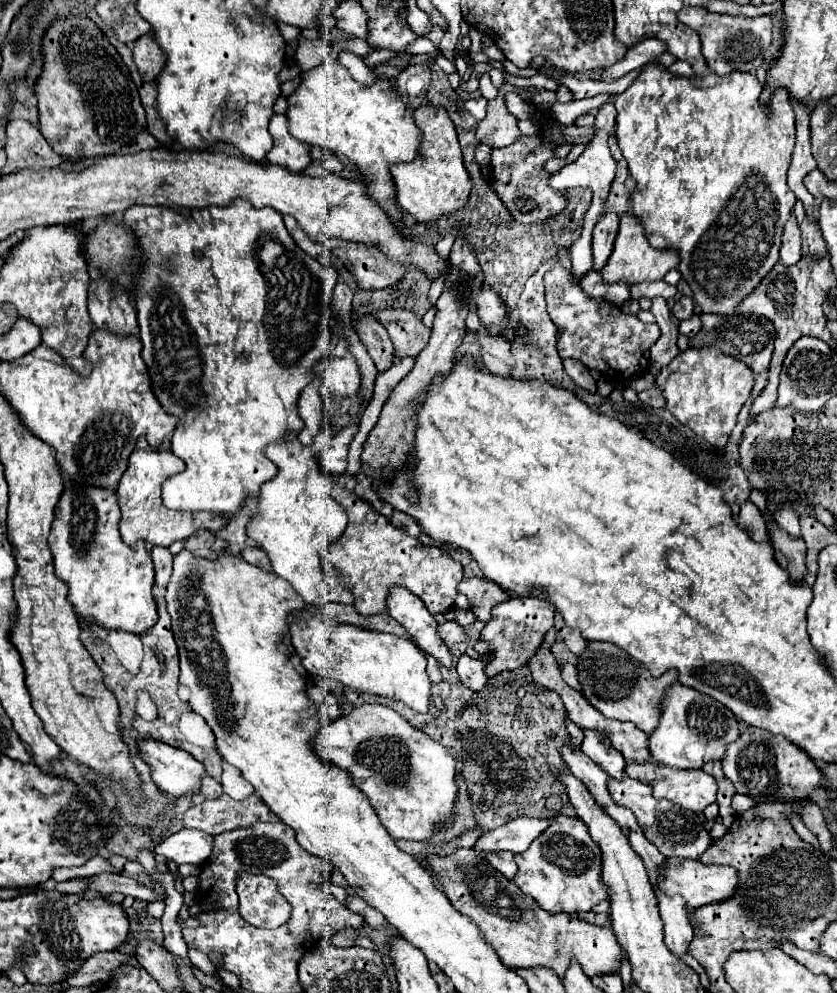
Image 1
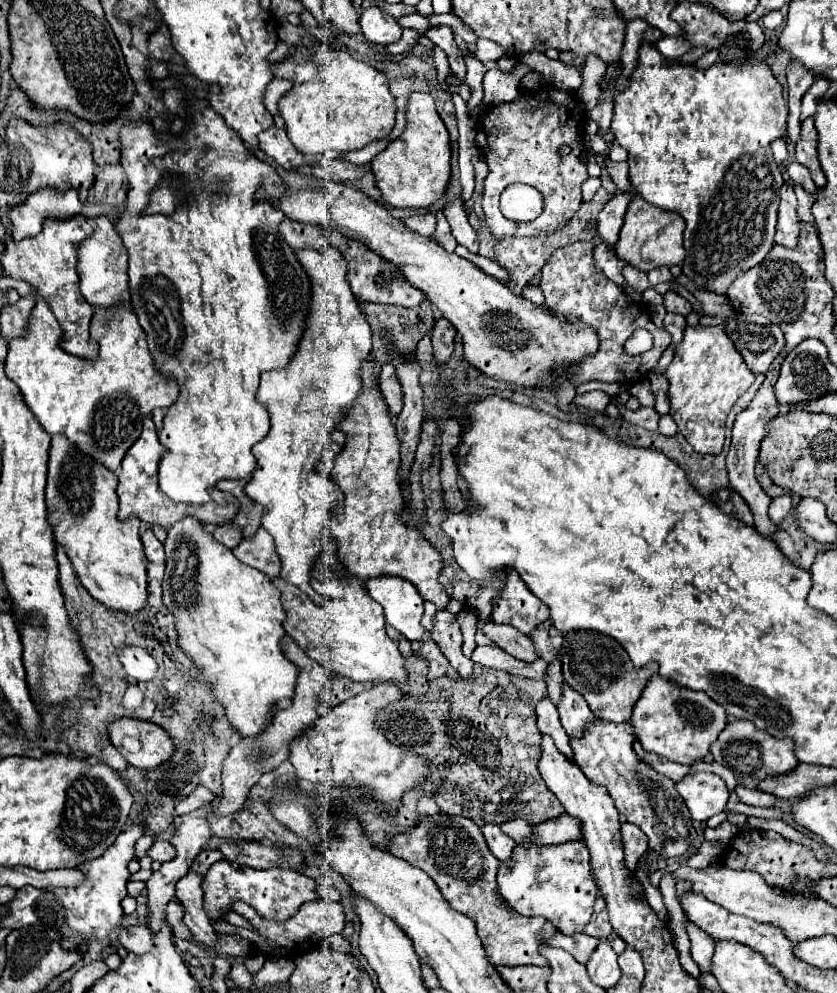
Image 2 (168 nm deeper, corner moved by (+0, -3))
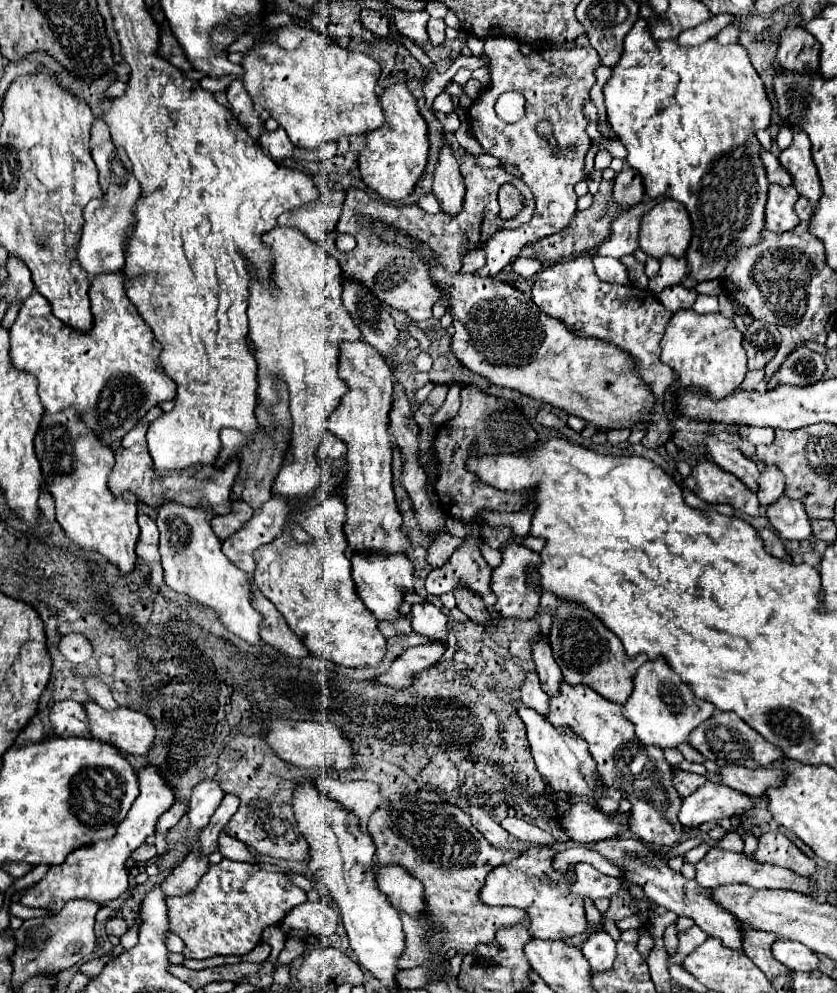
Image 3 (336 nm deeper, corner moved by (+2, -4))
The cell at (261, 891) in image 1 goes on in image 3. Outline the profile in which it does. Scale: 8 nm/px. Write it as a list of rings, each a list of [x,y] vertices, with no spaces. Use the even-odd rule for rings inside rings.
[[[223,858],[219,864],[209,864],[207,872],[201,876],[199,884],[189,894],[165,900],[169,930],[185,942],[185,950],[183,950],[185,958],[245,956],[261,942],[261,934],[265,928],[281,924],[283,916],[303,902],[307,902],[305,892],[293,886],[283,872],[273,874],[273,872],[261,870],[257,864],[233,862],[227,858]]]

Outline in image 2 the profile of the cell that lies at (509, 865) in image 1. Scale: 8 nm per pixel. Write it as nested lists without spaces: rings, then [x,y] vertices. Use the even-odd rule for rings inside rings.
[[[485,825],[481,829],[481,833],[489,845],[489,851],[499,859],[499,863],[511,861],[511,851],[515,847],[515,841],[511,837],[501,833],[501,829],[497,825]]]

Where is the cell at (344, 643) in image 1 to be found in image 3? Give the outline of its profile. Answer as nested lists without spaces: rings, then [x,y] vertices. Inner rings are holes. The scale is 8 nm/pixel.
[[[329,496],[329,498],[325,498],[321,504],[317,504],[317,506],[313,506],[313,508],[307,508],[305,512],[299,512],[291,522],[297,524],[299,528],[303,528],[303,530],[311,536],[311,542],[297,542],[297,540],[291,538],[289,530],[283,530],[283,534],[277,536],[273,542],[269,542],[269,544],[265,544],[265,546],[259,546],[259,548],[255,550],[255,554],[253,554],[255,564],[257,564],[257,568],[255,568],[255,572],[253,572],[253,582],[255,582],[255,586],[261,590],[261,594],[263,594],[265,598],[269,598],[269,600],[277,606],[277,610],[285,616],[285,620],[287,620],[287,624],[291,626],[291,630],[293,630],[297,636],[301,636],[303,644],[307,646],[307,650],[309,650],[311,654],[315,654],[315,656],[325,656],[325,658],[329,658],[329,660],[333,660],[335,664],[341,664],[341,666],[365,666],[365,664],[369,664],[369,666],[379,666],[381,660],[383,660],[383,656],[385,656],[385,650],[387,650],[387,648],[385,648],[387,640],[385,640],[385,636],[383,636],[383,634],[379,632],[379,628],[377,628],[377,618],[371,614],[371,610],[367,610],[367,606],[365,606],[365,604],[361,602],[361,598],[357,596],[355,584],[353,584],[353,580],[351,580],[351,562],[349,562],[349,558],[347,558],[347,548],[349,548],[349,544],[345,542],[345,532],[343,532],[343,524],[345,524],[345,502],[343,502],[343,498],[339,498],[339,496]]]

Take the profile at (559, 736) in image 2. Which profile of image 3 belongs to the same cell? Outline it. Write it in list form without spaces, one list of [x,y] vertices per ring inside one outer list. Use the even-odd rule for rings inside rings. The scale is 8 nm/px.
[[[535,670],[525,672],[525,680],[521,684],[521,698],[527,706],[533,706],[535,710],[539,710],[541,716],[547,714],[549,696],[545,696],[545,692],[541,690],[541,682],[539,682],[539,676],[535,674]]]

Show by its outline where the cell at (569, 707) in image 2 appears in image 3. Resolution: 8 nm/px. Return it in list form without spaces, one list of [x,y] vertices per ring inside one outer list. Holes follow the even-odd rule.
[[[539,634],[539,638],[533,640],[533,662],[535,662],[535,670],[541,678],[541,686],[543,690],[553,696],[557,694],[557,686],[563,680],[563,674],[557,666],[557,662],[553,660],[551,654],[551,646],[547,642],[547,638],[543,634]]]

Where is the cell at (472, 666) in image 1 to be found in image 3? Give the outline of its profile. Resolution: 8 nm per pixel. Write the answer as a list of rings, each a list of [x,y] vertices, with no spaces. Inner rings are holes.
[[[431,602],[413,604],[411,626],[415,632],[431,640],[447,640],[447,616]]]

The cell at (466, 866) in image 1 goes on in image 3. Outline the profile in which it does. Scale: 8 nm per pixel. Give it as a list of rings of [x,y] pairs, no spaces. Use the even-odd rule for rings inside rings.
[[[421,788],[409,796],[391,796],[371,814],[367,828],[377,846],[375,862],[379,866],[403,866],[425,888],[425,920],[403,918],[405,952],[399,958],[401,968],[421,966],[429,960],[429,934],[435,930],[443,934],[439,948],[443,954],[451,948],[465,950],[469,954],[477,944],[493,942],[495,932],[501,926],[527,918],[523,910],[489,908],[479,902],[479,890],[485,884],[487,874],[493,868],[515,860],[521,852],[491,846],[483,834],[473,828],[469,814],[441,800],[437,792]]]

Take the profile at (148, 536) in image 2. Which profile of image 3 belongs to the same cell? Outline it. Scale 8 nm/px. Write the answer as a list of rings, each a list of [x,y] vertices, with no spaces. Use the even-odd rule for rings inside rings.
[[[139,512],[137,522],[139,522],[139,528],[141,528],[139,540],[145,542],[145,544],[157,544],[159,542],[159,530],[155,526],[155,520],[151,520],[147,514]]]

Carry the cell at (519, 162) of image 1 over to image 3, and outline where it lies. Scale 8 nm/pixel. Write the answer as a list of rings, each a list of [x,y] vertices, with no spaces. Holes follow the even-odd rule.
[[[493,36],[493,38],[485,40],[485,54],[491,58],[491,64],[489,64],[491,84],[487,86],[485,92],[481,92],[475,98],[473,106],[469,108],[469,126],[471,126],[471,132],[479,140],[479,144],[487,150],[487,154],[491,154],[497,160],[501,160],[501,164],[515,166],[523,174],[521,178],[529,186],[529,190],[535,194],[535,202],[537,202],[537,208],[535,208],[535,214],[533,214],[531,222],[527,222],[525,226],[519,226],[515,230],[501,230],[501,234],[495,234],[489,240],[489,246],[485,246],[487,264],[481,270],[477,270],[475,274],[481,276],[481,278],[493,278],[511,260],[515,260],[519,256],[519,252],[521,252],[523,246],[533,244],[533,242],[537,242],[537,240],[541,240],[545,236],[551,236],[557,230],[563,230],[575,218],[575,212],[577,212],[575,184],[579,180],[583,180],[583,176],[585,176],[585,156],[587,156],[589,146],[591,146],[589,144],[589,136],[585,132],[589,120],[583,114],[583,106],[585,106],[585,102],[591,100],[589,90],[595,84],[595,74],[593,72],[601,64],[597,62],[597,52],[591,46],[569,48],[569,50],[565,50],[565,48],[545,48],[545,50],[533,50],[531,54],[523,54],[521,48],[519,48],[519,44],[513,38],[501,38],[501,36]],[[507,90],[521,92],[525,96],[525,102],[527,102],[527,112],[525,112],[523,120],[519,120],[515,124],[507,124],[507,122],[499,120],[497,114],[495,114],[495,110],[493,110],[495,100],[499,98],[499,94],[507,92]],[[541,120],[551,122],[551,126],[555,130],[557,150],[551,150],[549,144],[535,134],[535,124],[541,122]]]

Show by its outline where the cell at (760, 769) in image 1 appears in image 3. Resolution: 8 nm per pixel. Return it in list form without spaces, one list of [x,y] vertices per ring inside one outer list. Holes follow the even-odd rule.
[[[715,712],[709,720],[699,724],[693,730],[693,734],[689,734],[689,744],[697,752],[701,752],[707,760],[713,760],[717,766],[739,764],[745,768],[761,768],[761,766],[771,766],[783,760],[783,754],[781,750],[777,750],[777,746],[773,746],[771,742],[765,742],[761,734],[757,734],[733,712]]]

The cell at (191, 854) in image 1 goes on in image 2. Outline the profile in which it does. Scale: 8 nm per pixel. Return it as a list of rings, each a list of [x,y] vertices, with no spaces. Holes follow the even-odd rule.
[[[157,839],[157,841],[153,843],[153,847],[147,851],[147,855],[149,855],[151,859],[155,859],[155,861],[165,863],[165,861],[175,859],[177,851],[175,851],[175,847],[171,845],[171,841],[161,841],[161,839]]]

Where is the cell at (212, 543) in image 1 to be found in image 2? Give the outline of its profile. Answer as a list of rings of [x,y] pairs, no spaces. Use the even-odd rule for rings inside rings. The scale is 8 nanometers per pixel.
[[[231,523],[227,525],[205,525],[205,531],[209,531],[221,545],[233,549],[235,543],[241,541],[241,533],[237,527],[233,527]]]

